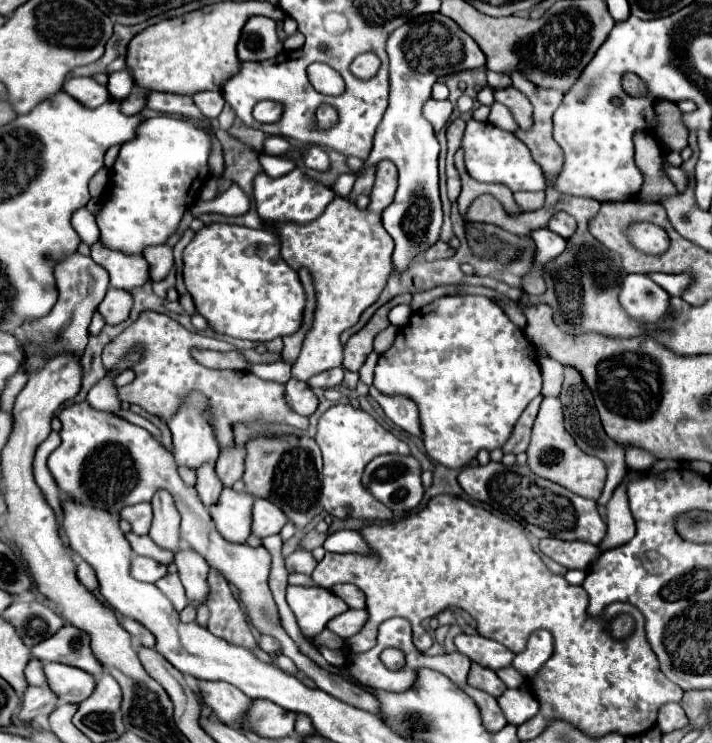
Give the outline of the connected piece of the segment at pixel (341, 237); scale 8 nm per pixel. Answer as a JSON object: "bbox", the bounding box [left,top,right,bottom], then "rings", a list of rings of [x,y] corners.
{"bbox":[265,160,397,380],"rings":[[[381,160],[375,170],[375,184],[369,194],[371,202],[365,210],[357,208],[353,202],[343,202],[341,196],[335,196],[325,212],[307,222],[267,222],[265,226],[273,226],[279,242],[281,242],[281,256],[293,268],[301,270],[307,268],[313,286],[315,286],[315,312],[311,330],[305,334],[303,348],[299,358],[291,366],[291,376],[297,380],[309,380],[311,376],[339,368],[341,366],[341,342],[339,336],[345,328],[357,324],[363,310],[367,310],[381,294],[391,274],[391,254],[393,254],[393,240],[383,228],[381,214],[387,204],[391,204],[397,188],[397,168],[389,160]]]}

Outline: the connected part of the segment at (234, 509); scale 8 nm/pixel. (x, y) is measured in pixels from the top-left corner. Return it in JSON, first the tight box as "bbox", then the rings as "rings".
{"bbox":[209,488,253,544],"rings":[[[225,488],[217,500],[209,508],[211,518],[219,530],[219,534],[231,542],[231,544],[243,544],[247,542],[251,534],[251,506],[253,496],[247,492],[235,492],[231,488]]]}

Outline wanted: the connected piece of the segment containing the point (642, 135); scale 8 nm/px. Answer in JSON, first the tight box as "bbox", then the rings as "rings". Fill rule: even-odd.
{"bbox":[633,132,677,202],"rings":[[[635,132],[633,144],[635,144],[635,164],[645,180],[641,200],[655,202],[659,196],[673,196],[677,188],[671,184],[665,172],[661,148],[655,142],[655,138],[651,138],[649,132]]]}

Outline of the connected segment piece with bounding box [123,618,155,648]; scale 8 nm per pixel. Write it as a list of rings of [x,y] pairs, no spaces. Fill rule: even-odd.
[[[127,618],[127,620],[123,622],[123,628],[125,628],[131,636],[135,636],[143,646],[147,646],[147,648],[153,648],[153,646],[155,646],[155,636],[153,636],[143,624]]]

